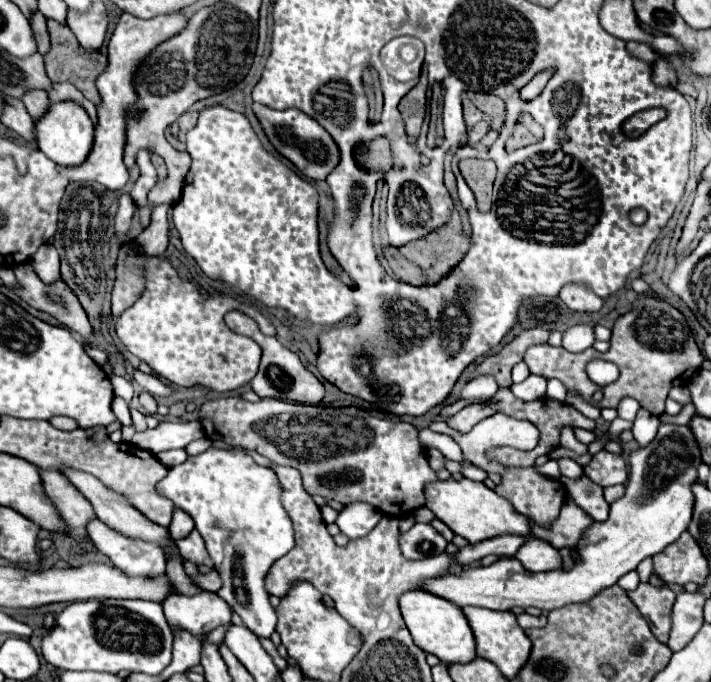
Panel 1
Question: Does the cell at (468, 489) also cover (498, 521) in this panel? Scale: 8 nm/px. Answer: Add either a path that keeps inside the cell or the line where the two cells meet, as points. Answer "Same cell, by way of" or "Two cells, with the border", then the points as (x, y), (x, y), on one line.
Same cell, by way of (479, 507)

